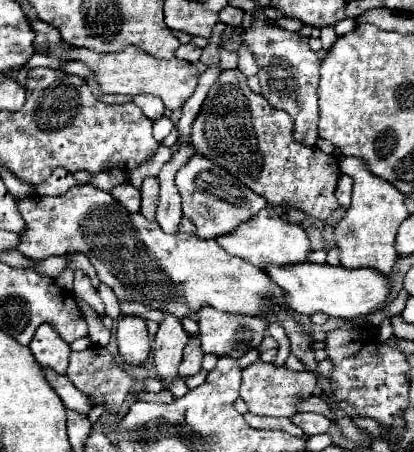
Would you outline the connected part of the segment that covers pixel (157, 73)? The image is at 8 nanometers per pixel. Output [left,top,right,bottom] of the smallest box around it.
[47,45,199,111]

